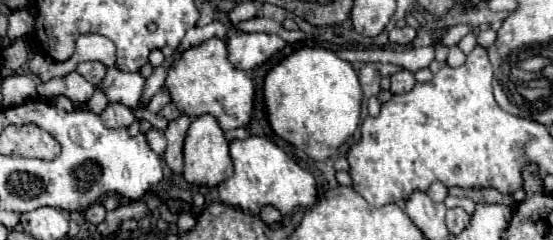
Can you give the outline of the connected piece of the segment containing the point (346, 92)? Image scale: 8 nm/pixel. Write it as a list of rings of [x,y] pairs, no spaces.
[[[301,48],[287,56],[265,76],[263,94],[275,134],[305,150],[313,160],[333,156],[359,126],[363,90],[357,72],[329,48]]]

